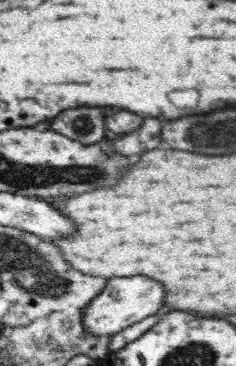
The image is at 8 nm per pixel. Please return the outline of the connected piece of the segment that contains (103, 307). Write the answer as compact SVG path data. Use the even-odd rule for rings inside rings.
M145 275L115 277L107 283L107 287L101 293L91 299L87 307L83 307L81 324L86 333L94 337L112 337L121 333L123 329L127 329L126 327L155 315L159 307L163 305L163 299L165 299L163 285Z

